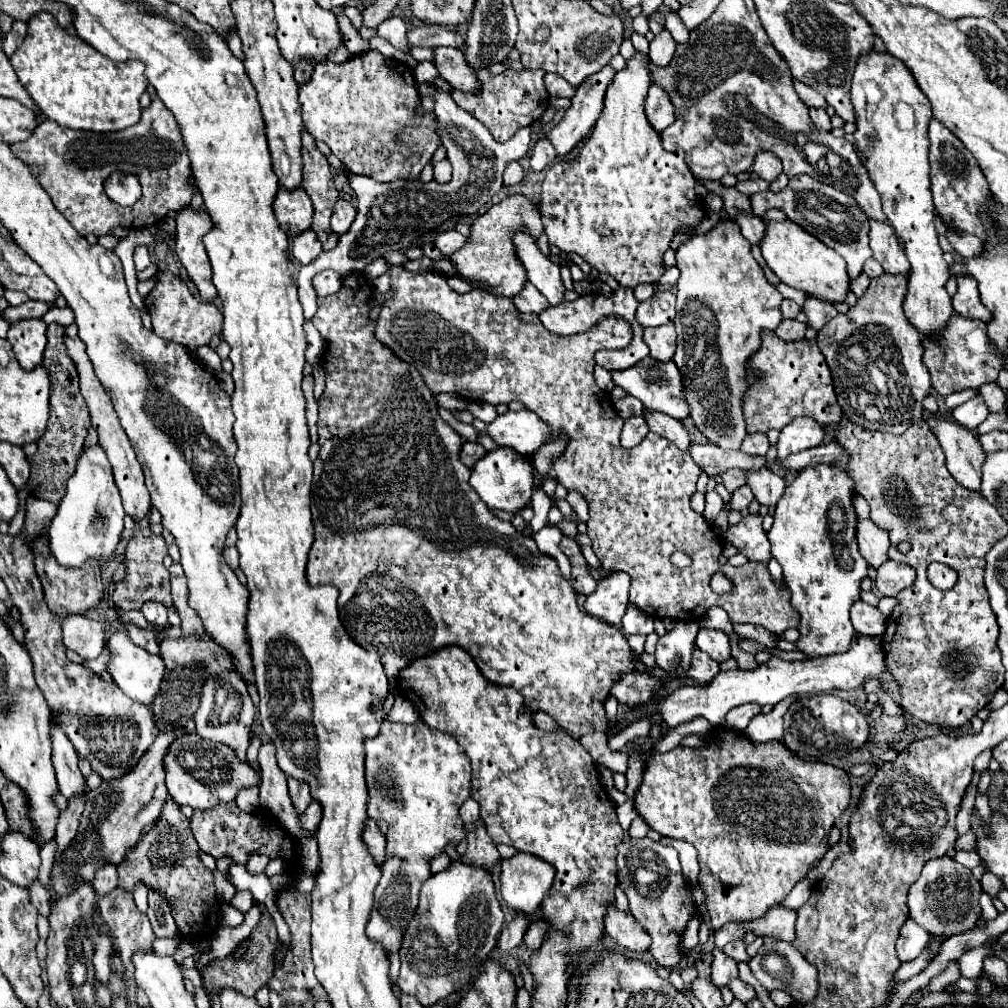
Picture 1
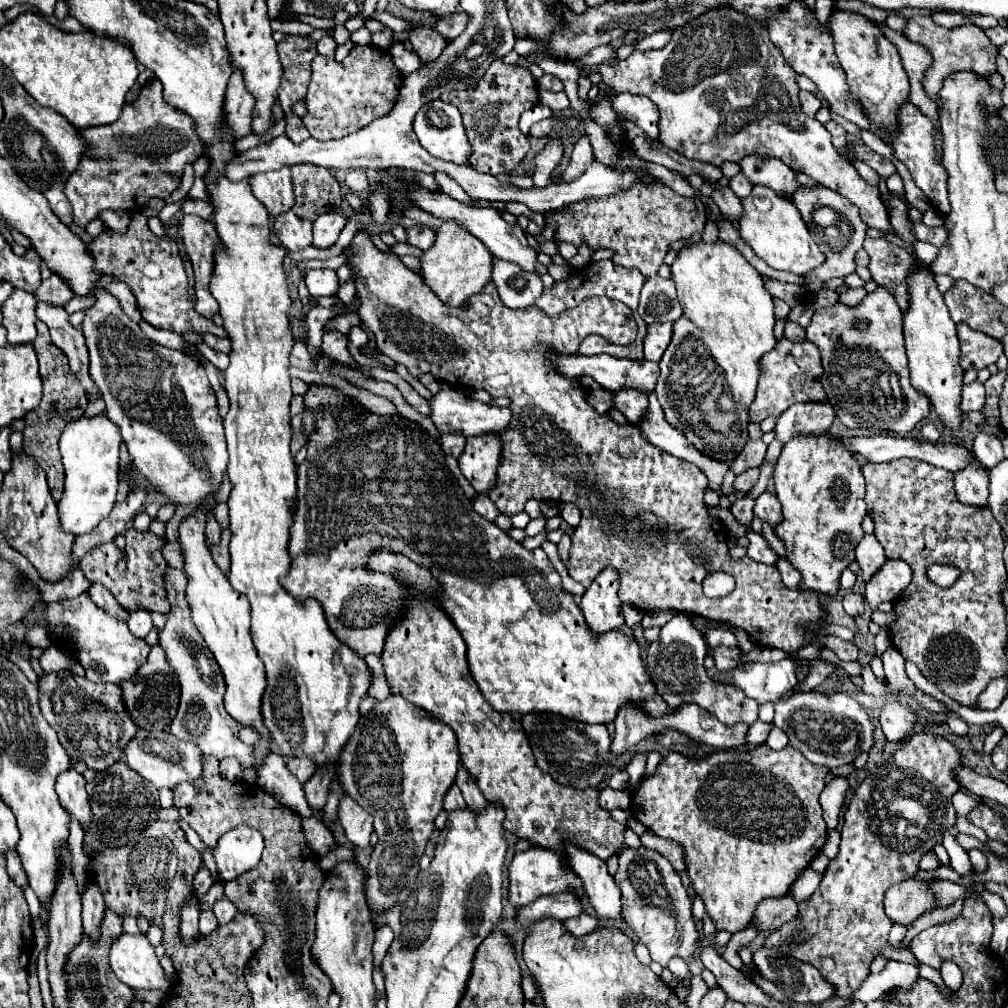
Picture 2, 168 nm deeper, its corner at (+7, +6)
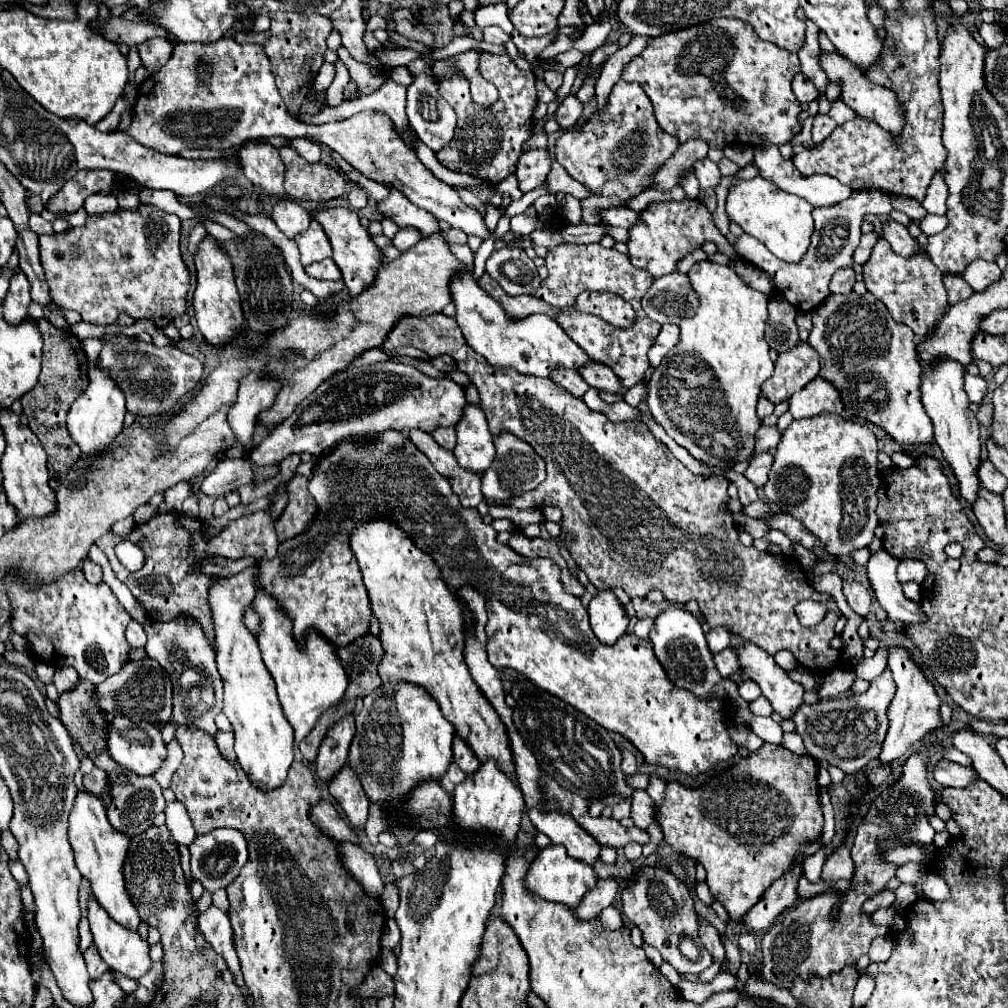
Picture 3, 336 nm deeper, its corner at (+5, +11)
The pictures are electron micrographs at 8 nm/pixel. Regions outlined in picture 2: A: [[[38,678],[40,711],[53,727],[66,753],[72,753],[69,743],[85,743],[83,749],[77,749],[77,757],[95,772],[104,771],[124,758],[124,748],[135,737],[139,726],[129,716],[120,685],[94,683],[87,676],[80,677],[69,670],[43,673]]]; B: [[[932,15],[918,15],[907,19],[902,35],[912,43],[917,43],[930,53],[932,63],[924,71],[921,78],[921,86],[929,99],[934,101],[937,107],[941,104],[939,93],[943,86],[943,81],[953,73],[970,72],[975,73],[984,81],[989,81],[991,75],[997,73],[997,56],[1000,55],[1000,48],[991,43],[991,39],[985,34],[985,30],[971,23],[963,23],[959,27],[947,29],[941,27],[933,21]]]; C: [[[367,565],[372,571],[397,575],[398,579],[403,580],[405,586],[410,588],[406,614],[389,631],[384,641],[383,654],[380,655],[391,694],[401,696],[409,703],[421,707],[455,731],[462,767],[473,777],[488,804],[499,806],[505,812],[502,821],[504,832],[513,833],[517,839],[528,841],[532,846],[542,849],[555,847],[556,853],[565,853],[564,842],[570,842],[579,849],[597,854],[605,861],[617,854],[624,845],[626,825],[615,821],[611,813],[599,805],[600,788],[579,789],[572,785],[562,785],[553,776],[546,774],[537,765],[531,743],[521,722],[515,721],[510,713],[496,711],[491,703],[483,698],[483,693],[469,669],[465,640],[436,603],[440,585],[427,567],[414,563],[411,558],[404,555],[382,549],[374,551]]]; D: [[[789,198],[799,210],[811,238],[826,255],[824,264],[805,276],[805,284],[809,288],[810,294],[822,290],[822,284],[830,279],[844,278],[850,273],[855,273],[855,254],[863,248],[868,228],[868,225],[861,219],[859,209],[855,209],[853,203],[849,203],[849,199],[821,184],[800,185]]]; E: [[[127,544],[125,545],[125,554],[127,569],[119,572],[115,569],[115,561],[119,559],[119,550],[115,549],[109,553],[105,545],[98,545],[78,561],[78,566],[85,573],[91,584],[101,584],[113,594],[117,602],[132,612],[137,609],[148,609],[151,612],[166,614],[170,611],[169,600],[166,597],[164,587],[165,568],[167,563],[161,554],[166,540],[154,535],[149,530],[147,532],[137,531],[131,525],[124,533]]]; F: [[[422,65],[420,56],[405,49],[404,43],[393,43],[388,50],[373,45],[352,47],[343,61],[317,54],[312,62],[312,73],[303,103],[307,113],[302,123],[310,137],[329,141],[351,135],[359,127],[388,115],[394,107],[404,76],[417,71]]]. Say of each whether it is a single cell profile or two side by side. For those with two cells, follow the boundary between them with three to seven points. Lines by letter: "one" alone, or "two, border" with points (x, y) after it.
A: one
B: one
C: one
D: one
E: one
F: two, border (388, 50), (392, 62), (404, 75)

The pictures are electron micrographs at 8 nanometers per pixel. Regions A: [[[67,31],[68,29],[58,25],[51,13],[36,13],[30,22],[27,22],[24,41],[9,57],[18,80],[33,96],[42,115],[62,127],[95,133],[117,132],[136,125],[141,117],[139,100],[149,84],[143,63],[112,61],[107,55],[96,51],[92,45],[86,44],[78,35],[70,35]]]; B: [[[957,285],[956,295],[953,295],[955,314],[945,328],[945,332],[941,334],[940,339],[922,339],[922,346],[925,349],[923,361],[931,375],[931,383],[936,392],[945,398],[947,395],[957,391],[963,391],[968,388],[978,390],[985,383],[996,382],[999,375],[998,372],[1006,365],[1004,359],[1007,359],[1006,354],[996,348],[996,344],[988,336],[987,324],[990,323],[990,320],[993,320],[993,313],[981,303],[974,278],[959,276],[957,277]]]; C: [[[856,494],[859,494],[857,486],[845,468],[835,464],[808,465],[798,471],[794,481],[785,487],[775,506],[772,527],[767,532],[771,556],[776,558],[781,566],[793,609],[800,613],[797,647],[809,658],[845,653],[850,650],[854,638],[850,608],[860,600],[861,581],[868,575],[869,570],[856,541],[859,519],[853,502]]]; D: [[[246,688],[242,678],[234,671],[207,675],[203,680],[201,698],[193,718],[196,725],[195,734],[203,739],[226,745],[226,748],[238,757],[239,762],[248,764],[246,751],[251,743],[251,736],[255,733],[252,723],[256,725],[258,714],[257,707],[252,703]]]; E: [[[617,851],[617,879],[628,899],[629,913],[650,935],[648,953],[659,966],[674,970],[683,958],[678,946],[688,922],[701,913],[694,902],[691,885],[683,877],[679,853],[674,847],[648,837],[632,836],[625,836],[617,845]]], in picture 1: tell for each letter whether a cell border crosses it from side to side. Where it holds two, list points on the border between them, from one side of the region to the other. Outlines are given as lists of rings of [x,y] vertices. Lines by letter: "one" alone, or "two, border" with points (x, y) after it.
A: one
B: two, border (955, 314), (957, 313), (970, 319), (978, 318), (986, 324)
C: one
D: one
E: one

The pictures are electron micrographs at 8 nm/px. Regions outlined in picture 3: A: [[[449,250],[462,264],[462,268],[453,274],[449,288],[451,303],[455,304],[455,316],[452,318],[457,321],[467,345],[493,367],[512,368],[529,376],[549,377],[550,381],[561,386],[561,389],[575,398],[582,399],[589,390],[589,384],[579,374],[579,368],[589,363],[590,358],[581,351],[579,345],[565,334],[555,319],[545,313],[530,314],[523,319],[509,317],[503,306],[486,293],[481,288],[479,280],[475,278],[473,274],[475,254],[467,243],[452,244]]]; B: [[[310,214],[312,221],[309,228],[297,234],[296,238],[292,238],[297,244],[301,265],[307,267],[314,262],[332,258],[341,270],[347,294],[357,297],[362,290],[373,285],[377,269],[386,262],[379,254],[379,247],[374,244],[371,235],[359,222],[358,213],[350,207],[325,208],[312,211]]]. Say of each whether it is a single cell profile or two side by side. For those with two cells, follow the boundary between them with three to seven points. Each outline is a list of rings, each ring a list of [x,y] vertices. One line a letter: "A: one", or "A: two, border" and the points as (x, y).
A: two, border (578, 371), (573, 367), (557, 367), (547, 376)
B: two, border (312, 220), (324, 232), (330, 244), (332, 257)

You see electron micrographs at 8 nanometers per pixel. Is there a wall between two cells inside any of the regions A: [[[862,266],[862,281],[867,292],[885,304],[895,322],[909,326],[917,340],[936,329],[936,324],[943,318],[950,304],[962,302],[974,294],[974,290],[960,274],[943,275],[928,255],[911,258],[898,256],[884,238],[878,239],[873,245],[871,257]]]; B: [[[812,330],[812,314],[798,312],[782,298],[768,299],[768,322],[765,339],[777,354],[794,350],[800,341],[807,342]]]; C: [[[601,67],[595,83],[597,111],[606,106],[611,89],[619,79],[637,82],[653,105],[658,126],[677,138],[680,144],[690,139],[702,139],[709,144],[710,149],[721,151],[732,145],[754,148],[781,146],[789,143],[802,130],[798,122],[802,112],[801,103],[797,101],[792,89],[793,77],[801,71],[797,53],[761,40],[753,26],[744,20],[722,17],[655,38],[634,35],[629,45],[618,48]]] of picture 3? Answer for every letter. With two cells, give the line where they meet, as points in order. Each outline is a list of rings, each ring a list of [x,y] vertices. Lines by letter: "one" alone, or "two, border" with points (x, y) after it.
A: two, border (943, 275), (942, 281), (950, 303)
B: two, border (798, 312), (795, 322), (800, 340)
C: two, border (648, 39), (643, 49), (622, 68), (622, 78)

